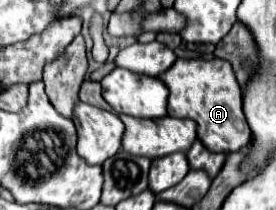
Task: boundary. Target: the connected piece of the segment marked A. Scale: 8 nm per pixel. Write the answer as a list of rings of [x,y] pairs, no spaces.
[[[179,58],[165,74],[159,76],[169,86],[169,104],[167,110],[175,118],[191,118],[197,122],[197,136],[203,146],[211,152],[239,152],[249,144],[251,130],[243,114],[241,86],[229,66],[229,62],[213,58],[201,60]]]

